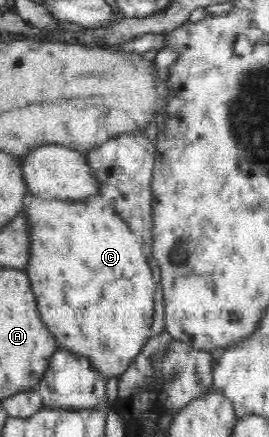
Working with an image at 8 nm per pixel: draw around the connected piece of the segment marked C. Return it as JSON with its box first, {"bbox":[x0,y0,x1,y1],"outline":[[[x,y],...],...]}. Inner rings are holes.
{"bbox":[21,194,155,381],"outline":[[[32,194],[26,198],[26,209],[21,209],[31,219],[31,227],[34,225],[34,257],[30,257],[30,265],[25,267],[25,272],[30,273],[30,281],[34,281],[34,295],[38,301],[38,311],[42,315],[44,325],[48,331],[56,337],[59,350],[70,352],[86,360],[95,373],[101,375],[101,379],[108,381],[110,377],[124,375],[126,369],[133,364],[133,361],[142,353],[145,343],[150,339],[152,333],[152,322],[154,313],[155,283],[152,279],[152,269],[148,267],[144,259],[144,251],[138,243],[138,237],[130,231],[130,227],[120,218],[117,211],[108,203],[103,195],[94,199],[82,200],[78,203],[61,203],[58,200],[43,200]]]}

